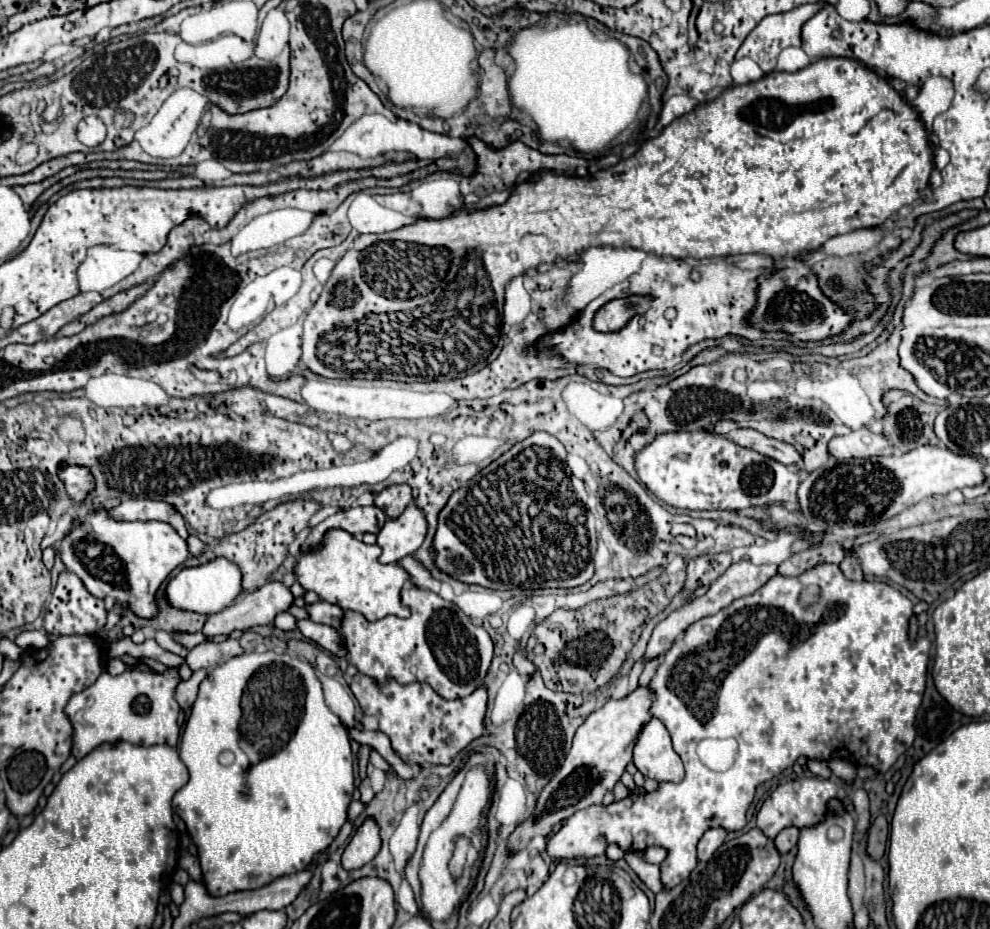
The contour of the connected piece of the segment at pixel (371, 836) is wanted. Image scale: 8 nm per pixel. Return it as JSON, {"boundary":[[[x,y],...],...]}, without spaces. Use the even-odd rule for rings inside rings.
{"boundary":[[[367,820],[351,838],[349,846],[343,852],[343,868],[345,870],[357,870],[363,864],[371,862],[381,846],[379,838],[379,828],[373,820]]]}

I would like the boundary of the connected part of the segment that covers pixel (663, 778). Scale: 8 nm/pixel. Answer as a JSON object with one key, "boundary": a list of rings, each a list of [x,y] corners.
{"boundary":[[[651,718],[635,744],[633,762],[645,778],[657,782],[681,782],[685,776],[683,762],[673,750],[671,736],[659,718]]]}

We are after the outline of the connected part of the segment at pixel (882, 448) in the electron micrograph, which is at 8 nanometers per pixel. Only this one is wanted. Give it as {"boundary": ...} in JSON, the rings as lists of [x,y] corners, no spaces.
{"boundary":[[[861,428],[847,436],[835,436],[829,442],[829,452],[839,460],[849,460],[849,458],[889,456],[893,454],[893,446],[883,436],[873,434],[867,428]]]}

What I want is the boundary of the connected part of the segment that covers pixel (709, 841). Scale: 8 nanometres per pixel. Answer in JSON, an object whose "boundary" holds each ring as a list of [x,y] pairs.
{"boundary":[[[711,828],[709,832],[705,832],[699,842],[699,862],[709,862],[715,856],[717,848],[723,844],[725,836],[727,832],[723,828]]]}

